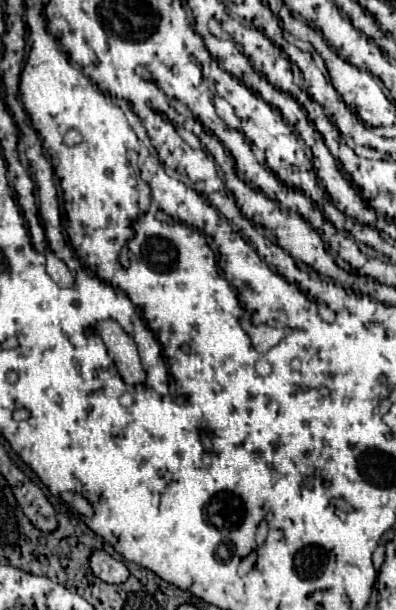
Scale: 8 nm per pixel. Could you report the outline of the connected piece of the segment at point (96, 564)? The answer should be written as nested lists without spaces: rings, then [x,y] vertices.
[[[94,550],[92,552],[92,556],[90,556],[90,568],[92,568],[92,572],[100,580],[104,580],[108,584],[122,584],[130,576],[126,564],[120,562],[120,560],[114,560],[104,550]]]

